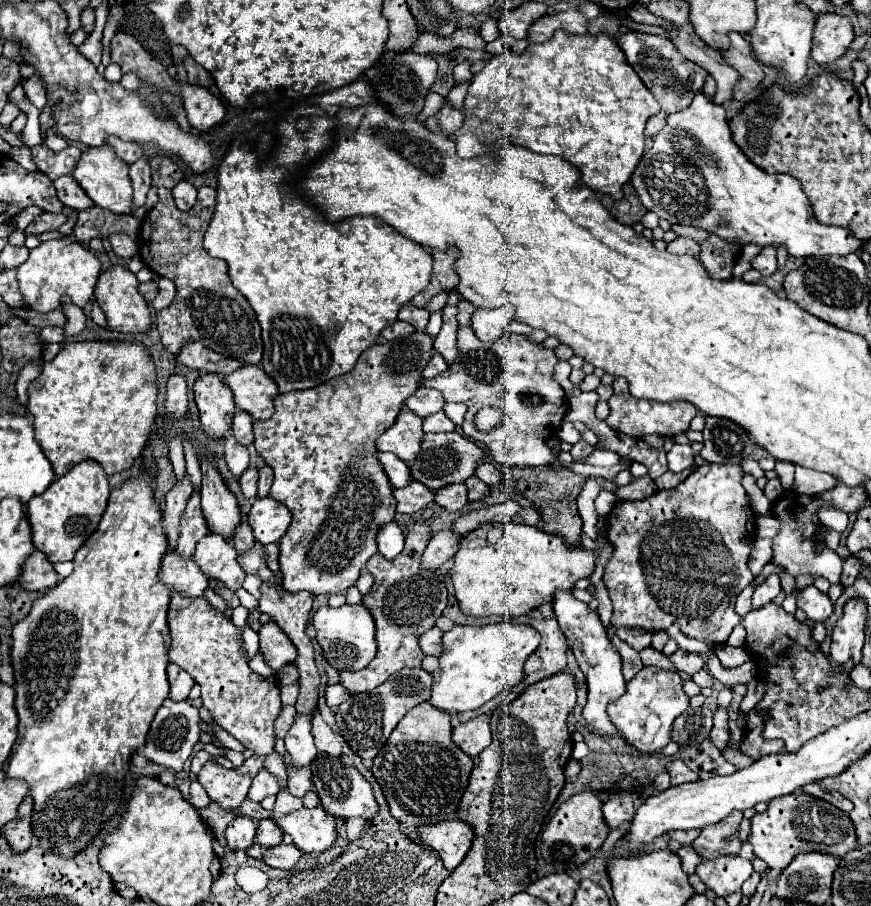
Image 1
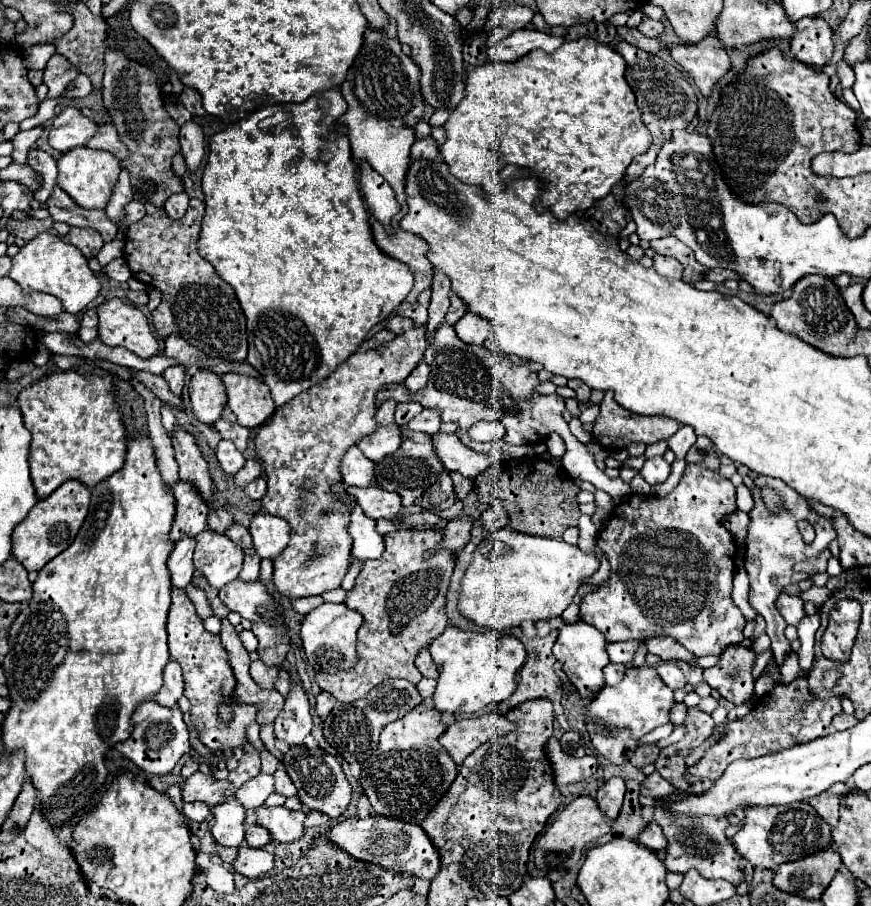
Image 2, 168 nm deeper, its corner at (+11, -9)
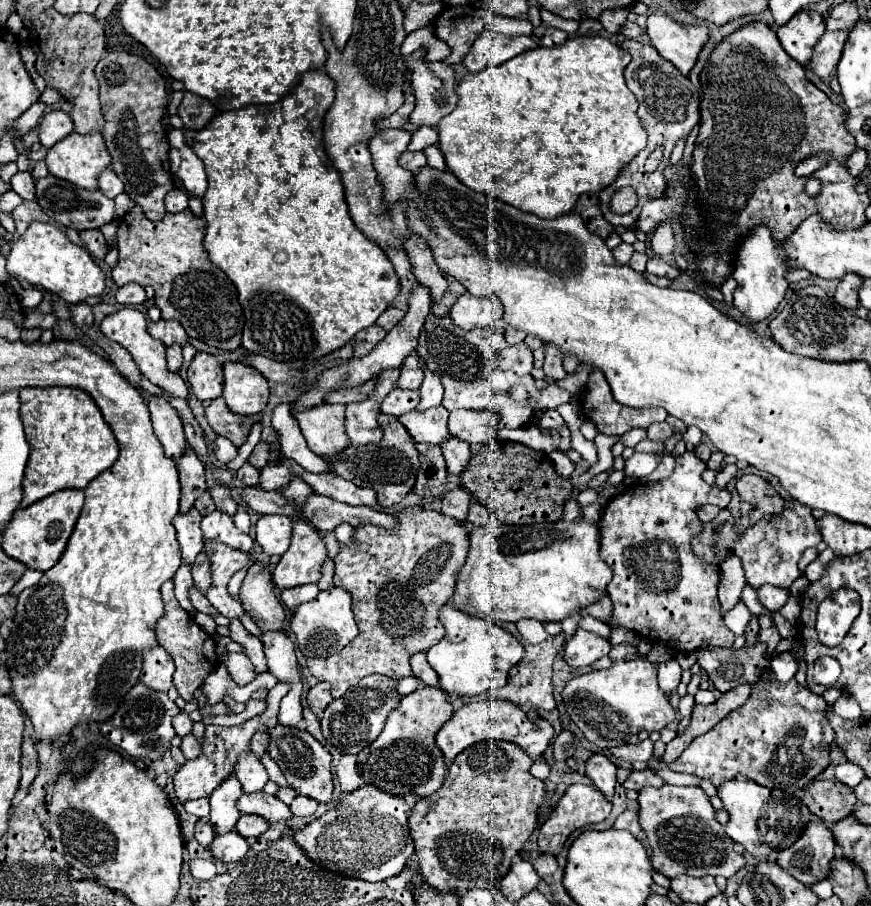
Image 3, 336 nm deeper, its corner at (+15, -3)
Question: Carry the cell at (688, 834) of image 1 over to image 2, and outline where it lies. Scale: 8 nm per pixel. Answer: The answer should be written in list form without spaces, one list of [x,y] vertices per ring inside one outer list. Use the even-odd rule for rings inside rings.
[[[652,821],[648,823],[642,833],[636,837],[638,843],[642,843],[644,847],[652,849],[652,851],[658,851],[658,849],[666,849],[666,841],[664,841],[664,835],[662,835],[662,829]]]

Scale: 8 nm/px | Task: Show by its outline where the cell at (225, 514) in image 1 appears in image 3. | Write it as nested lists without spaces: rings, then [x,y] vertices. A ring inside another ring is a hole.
[[[152,397],[148,403],[148,409],[154,423],[154,433],[160,439],[166,455],[178,461],[184,455],[188,443],[186,443],[184,427],[176,409],[162,397]]]

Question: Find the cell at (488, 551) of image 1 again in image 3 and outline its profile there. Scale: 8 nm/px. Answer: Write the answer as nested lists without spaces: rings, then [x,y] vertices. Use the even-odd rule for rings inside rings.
[[[556,521],[556,523],[538,523],[538,525],[500,525],[496,529],[496,538],[492,543],[483,543],[480,539],[480,553],[470,555],[470,549],[464,565],[470,565],[470,569],[462,569],[462,575],[468,579],[468,601],[470,605],[474,605],[480,613],[484,613],[486,617],[494,619],[494,621],[520,621],[520,619],[538,619],[538,621],[562,621],[564,617],[568,617],[572,613],[572,609],[576,607],[586,607],[592,601],[596,601],[598,597],[604,595],[606,585],[610,581],[610,569],[608,565],[600,559],[598,549],[600,549],[600,533],[598,533],[598,523],[590,523],[590,521]]]

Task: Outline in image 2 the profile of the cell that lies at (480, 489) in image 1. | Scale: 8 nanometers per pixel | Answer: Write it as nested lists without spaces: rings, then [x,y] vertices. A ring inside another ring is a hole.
[[[452,471],[450,477],[452,477],[452,483],[454,483],[456,497],[464,499],[472,491],[472,479],[468,479],[468,477],[464,477],[462,473],[456,473],[456,471]]]

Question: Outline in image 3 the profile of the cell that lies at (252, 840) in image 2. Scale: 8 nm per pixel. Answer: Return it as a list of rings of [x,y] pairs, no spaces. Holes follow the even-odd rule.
[[[242,815],[240,817],[240,821],[238,821],[238,825],[236,825],[236,831],[242,835],[242,837],[258,837],[258,835],[262,835],[266,829],[268,829],[270,825],[264,821],[264,819],[260,819],[258,815]]]

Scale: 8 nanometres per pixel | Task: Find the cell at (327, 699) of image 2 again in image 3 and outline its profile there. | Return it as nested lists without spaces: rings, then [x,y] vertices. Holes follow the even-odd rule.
[[[316,683],[310,691],[308,691],[308,705],[310,709],[316,713],[316,715],[322,715],[326,705],[332,701],[332,695],[330,695],[330,687],[328,683]]]

